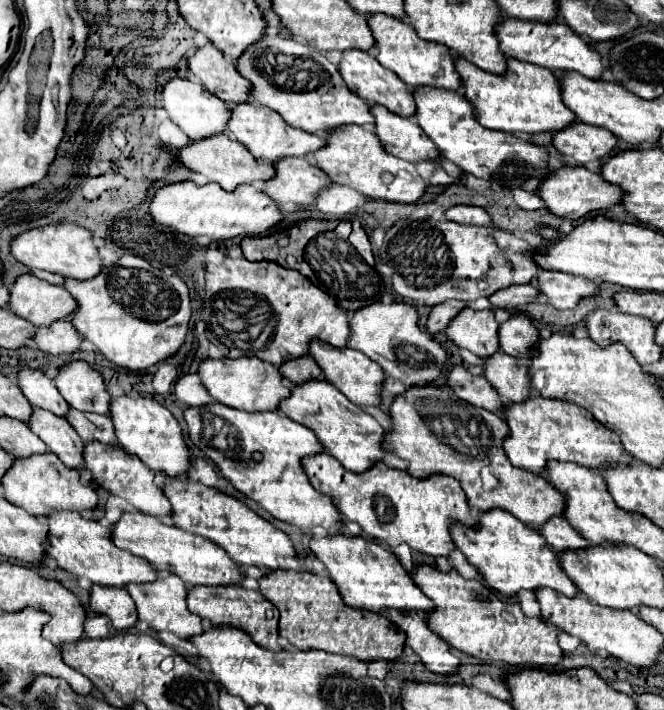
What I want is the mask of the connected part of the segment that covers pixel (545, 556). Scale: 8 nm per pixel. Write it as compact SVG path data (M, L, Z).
M483 512L477 530L455 524L453 542L467 556L467 560L481 570L487 584L505 598L515 598L521 590L537 592L539 588L551 588L569 598L579 594L579 588L561 568L559 554L545 542L545 538L535 528L521 524L521 520L517 520L509 512Z

